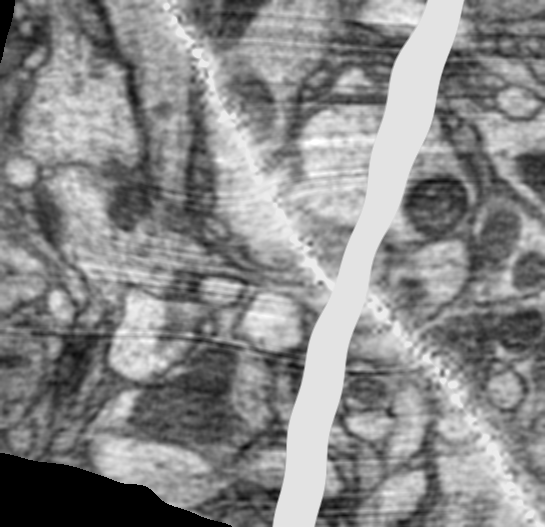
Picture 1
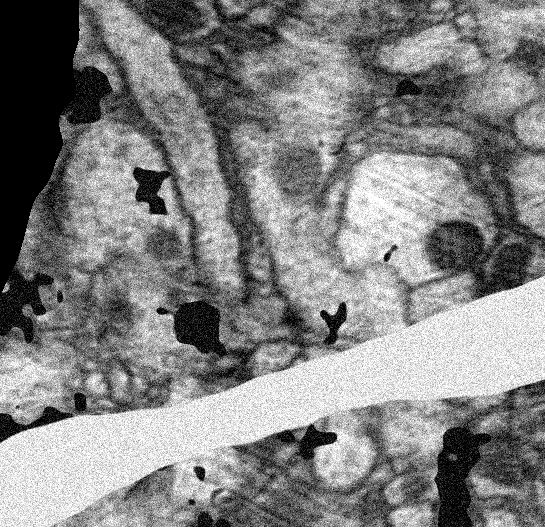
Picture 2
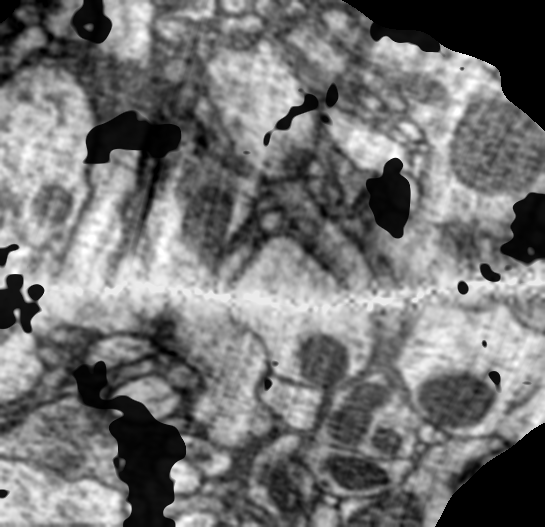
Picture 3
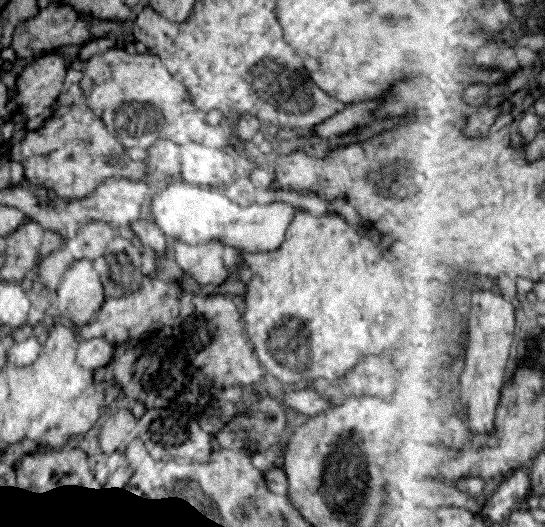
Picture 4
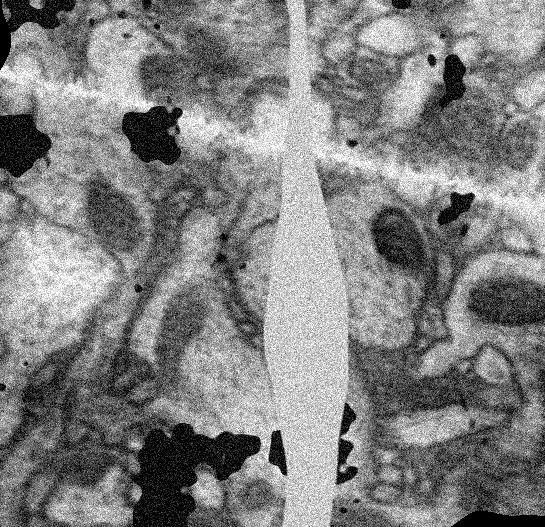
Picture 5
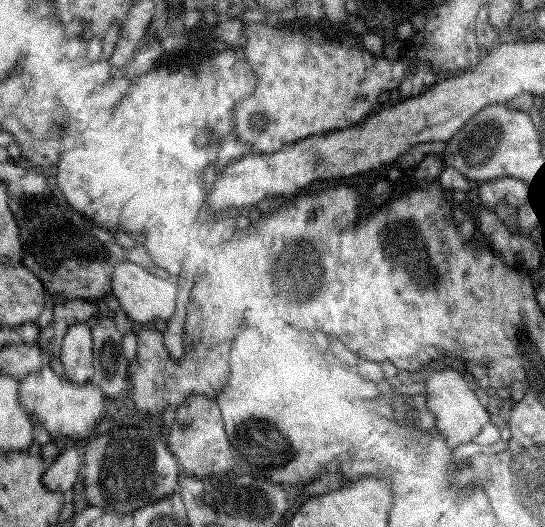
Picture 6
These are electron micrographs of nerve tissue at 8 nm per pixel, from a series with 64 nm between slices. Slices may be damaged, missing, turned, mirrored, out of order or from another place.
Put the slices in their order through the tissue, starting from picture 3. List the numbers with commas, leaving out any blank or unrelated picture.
3, 2, 6, 1, 5, 4

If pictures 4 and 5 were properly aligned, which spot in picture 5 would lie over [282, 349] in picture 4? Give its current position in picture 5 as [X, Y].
[400, 229]

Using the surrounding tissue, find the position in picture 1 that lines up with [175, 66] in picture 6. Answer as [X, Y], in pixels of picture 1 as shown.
[57, 225]

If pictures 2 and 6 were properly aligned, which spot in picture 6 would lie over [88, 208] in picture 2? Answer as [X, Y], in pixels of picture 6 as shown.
[300, 56]

